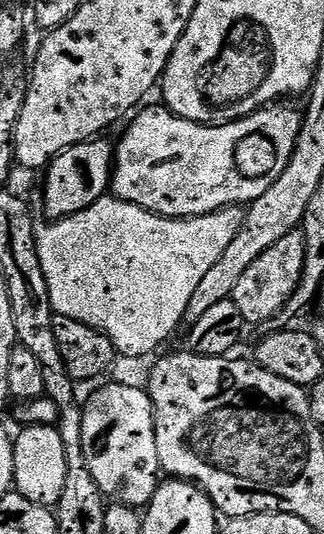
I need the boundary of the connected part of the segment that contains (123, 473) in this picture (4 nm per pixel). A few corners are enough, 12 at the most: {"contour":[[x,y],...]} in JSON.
{"contour":[[108,383],[82,449],[109,500],[147,508],[162,482],[147,390]]}

